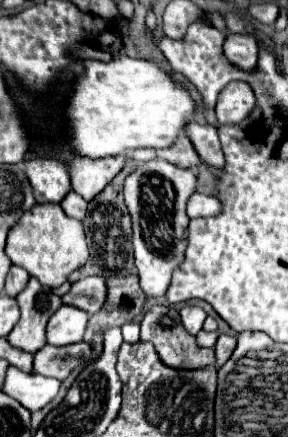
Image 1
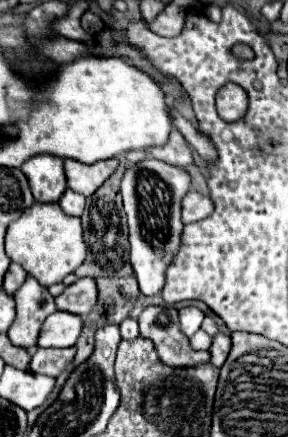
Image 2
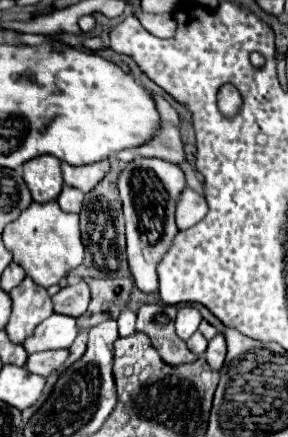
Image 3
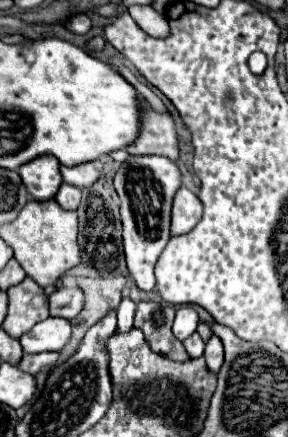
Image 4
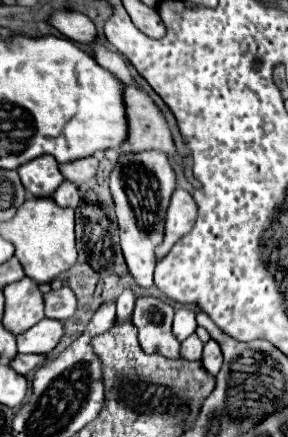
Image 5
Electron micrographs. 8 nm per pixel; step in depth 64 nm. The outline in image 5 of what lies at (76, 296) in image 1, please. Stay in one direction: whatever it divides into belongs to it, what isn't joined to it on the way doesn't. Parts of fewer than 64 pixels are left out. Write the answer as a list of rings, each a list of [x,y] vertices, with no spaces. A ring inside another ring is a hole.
[[[68,286],[48,292],[44,296],[44,302],[46,302],[46,316],[62,320],[62,322],[68,320],[76,312],[76,306],[78,306],[76,294]]]

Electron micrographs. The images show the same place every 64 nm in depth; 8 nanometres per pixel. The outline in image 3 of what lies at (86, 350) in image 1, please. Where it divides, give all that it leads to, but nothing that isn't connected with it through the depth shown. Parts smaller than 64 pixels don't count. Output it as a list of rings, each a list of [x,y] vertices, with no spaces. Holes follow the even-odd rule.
[[[46,350],[46,352],[34,352],[28,356],[26,370],[40,376],[50,376],[52,372],[60,370],[62,364],[68,358],[68,350]]]

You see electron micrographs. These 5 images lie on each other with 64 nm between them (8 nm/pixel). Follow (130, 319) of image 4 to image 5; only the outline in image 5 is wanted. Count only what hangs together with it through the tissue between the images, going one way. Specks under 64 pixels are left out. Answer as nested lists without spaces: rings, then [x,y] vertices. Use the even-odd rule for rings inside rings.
[[[122,290],[122,294],[116,298],[118,320],[130,320],[130,318],[132,318],[134,302],[136,302],[136,296],[132,294],[132,290]]]

